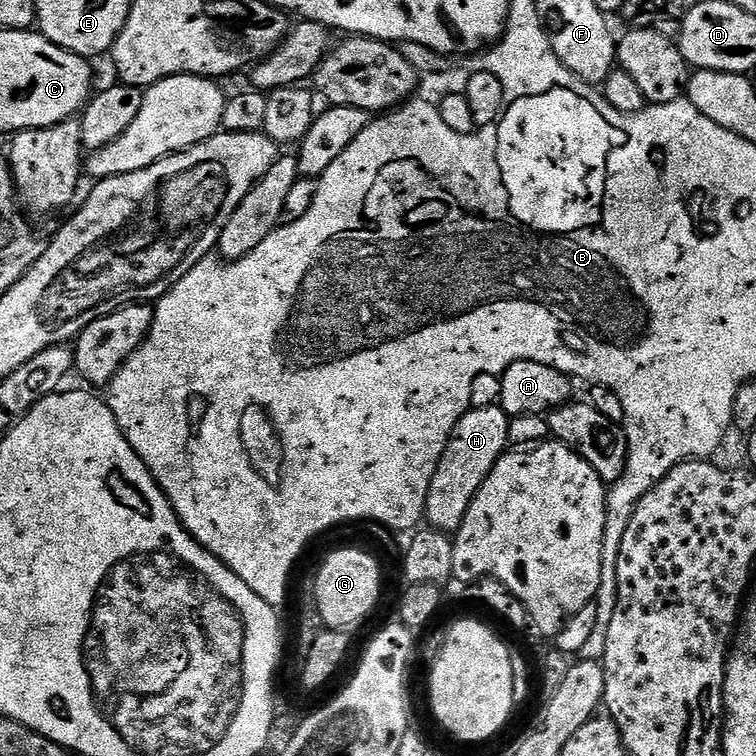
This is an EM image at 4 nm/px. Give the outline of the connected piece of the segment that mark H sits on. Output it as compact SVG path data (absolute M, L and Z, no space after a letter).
M491 404L485 408L469 407L458 426L454 426L446 450L438 462L438 470L430 482L430 494L426 494L424 515L431 527L439 532L455 534L462 526L466 510L470 510L470 502L474 502L482 482L486 482L486 478L509 447L509 419L501 408Z

